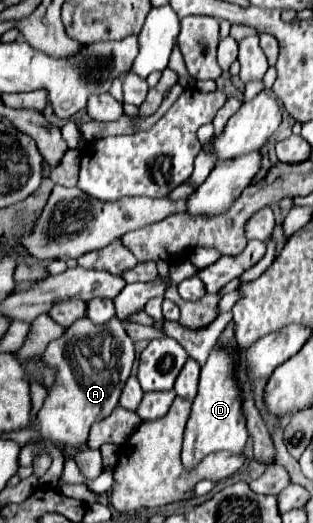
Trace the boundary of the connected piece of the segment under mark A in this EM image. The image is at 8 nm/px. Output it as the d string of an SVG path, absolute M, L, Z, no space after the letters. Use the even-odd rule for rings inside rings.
M79 318L79 322L65 328L59 338L49 342L43 354L43 362L55 370L55 380L53 390L47 392L43 408L37 414L41 434L67 448L85 446L89 428L107 418L117 406L121 390L131 374L133 360L133 340L117 318L111 318L101 326L89 322L89 318Z

